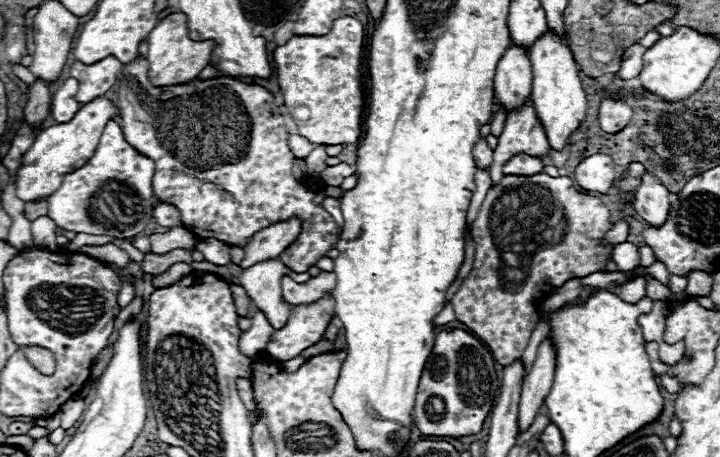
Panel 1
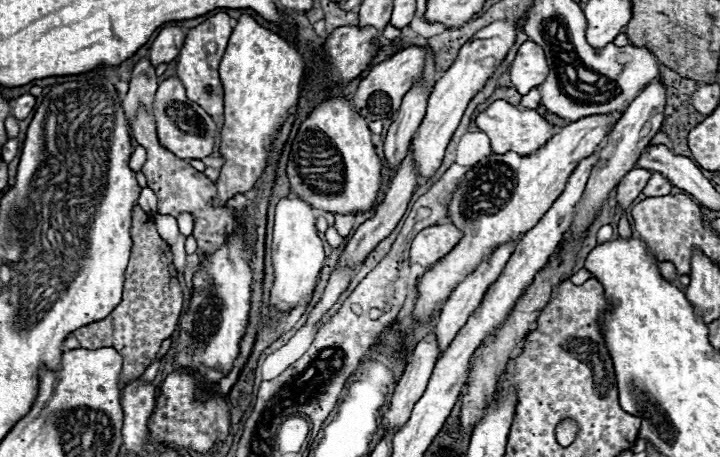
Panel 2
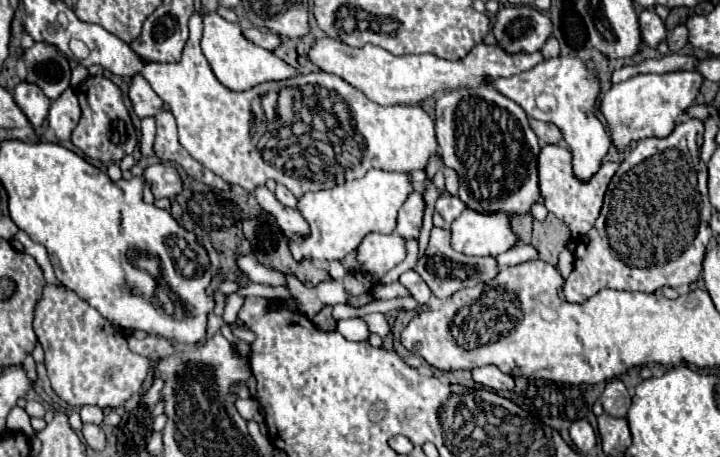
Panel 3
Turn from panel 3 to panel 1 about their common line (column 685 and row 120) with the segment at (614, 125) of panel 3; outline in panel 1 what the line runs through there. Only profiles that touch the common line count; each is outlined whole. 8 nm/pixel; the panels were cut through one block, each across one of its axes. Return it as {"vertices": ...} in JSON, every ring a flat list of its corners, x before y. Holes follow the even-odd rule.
{"vertices":[[98,96,90,104,82,104,82,108,76,112,76,116,70,122,42,130,22,158,22,168,18,170,16,178,16,196,24,202,32,202,38,196,50,196,52,192,56,192,66,172,74,172,74,168,82,168,82,164,90,160,94,148,98,146,102,128,106,126,108,120,114,120,116,116,118,116,118,106,110,98]]}

